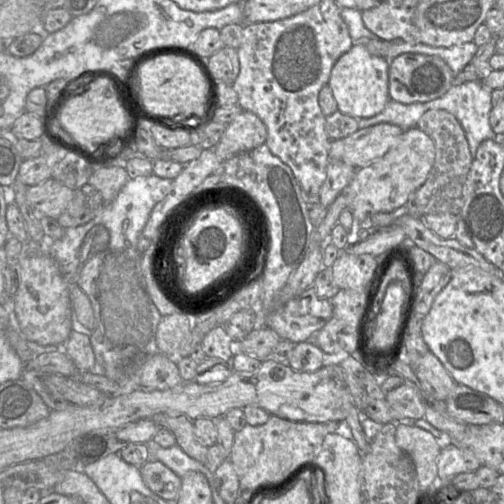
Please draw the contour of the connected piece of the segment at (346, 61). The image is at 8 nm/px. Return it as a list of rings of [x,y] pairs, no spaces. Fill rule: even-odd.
[[[356,42],[334,64],[327,85],[331,88],[338,111],[356,119],[373,117],[385,108],[389,97],[389,63],[372,55],[364,42]]]

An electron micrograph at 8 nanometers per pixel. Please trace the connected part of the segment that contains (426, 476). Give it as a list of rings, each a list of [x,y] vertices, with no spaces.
[[[397,424],[395,441],[412,461],[424,500],[431,498],[431,491],[438,482],[437,460],[441,448],[437,440],[422,428]]]

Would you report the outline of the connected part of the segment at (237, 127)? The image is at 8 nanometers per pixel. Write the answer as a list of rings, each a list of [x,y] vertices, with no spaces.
[[[241,111],[226,126],[225,132],[213,150],[221,160],[227,160],[265,144],[266,139],[267,128],[263,121],[249,111]]]

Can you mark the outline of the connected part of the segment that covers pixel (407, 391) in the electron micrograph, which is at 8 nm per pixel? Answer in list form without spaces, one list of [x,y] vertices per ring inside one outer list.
[[[402,384],[385,394],[386,402],[394,421],[403,418],[421,419],[424,407],[415,389],[409,384]]]

